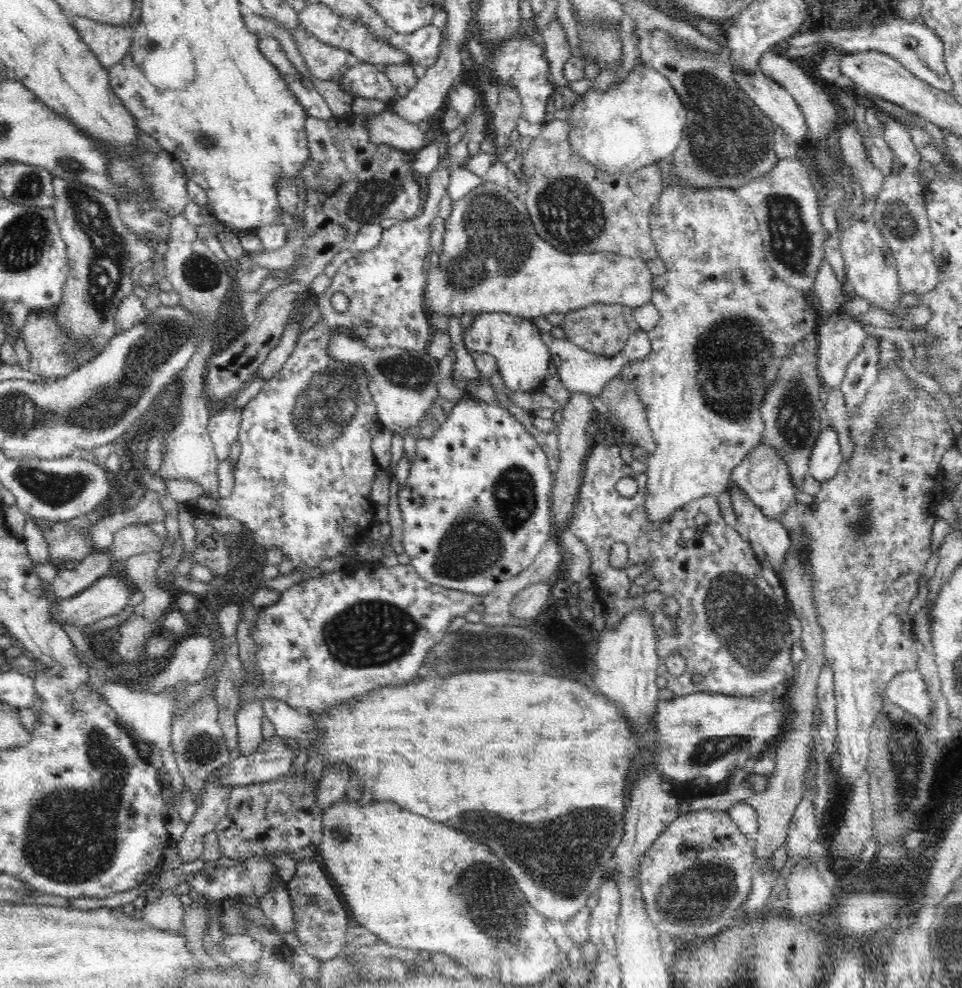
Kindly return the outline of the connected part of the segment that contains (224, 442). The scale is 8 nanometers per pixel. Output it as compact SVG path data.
M230 406L209 417L207 429L219 461L228 461L230 458L230 444L238 438L242 411L242 408Z

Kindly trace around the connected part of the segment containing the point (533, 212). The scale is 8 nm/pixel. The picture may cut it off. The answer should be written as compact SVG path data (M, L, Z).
M566 120L546 122L541 134L533 138L523 156L522 175L530 177L526 182L524 199L536 233L551 246L567 254L604 252L645 261L658 257L650 231L650 212L664 190L659 164L650 164L632 173L607 174L575 154L568 140L570 130L571 125Z

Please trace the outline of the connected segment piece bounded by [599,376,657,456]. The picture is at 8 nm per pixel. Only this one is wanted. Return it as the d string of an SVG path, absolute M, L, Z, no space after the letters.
M616 376L603 387L599 397L625 426L626 437L642 446L650 456L654 454L657 444L646 418L646 405L640 401L636 391L634 382L627 382Z

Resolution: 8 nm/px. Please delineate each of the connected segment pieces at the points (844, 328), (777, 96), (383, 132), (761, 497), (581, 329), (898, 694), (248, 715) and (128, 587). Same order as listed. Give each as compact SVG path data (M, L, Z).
M843 311L839 314L832 314L823 325L818 326L816 332L818 335L817 373L822 387L826 390L832 391L841 388L848 365L860 352L864 341L868 338L862 326L860 321Z
M758 70L733 71L734 80L761 113L782 128L800 146L807 140L807 125L798 103L786 87Z
M388 110L362 120L368 128L371 142L377 145L386 144L400 151L414 152L431 142L431 137L420 130L419 124L413 124Z
M760 443L753 448L732 472L730 480L747 494L751 501L770 519L776 519L782 516L782 513L792 504L796 503L794 494L796 494L796 485L794 479L788 471L788 465L782 455L772 445Z
M596 303L578 310L565 313L564 322L560 327L565 332L565 337L574 345L593 352L614 356L618 354L626 344L630 334L640 330L638 322L634 319L633 309L619 304Z
M918 669L904 670L891 678L886 696L886 700L907 710L924 723L932 715L932 699L928 694L926 681Z
M250 700L244 706L237 709L236 723L239 736L239 749L241 754L248 756L258 750L262 744L264 736L262 735L262 722L265 713L263 712L263 703L259 700Z
M113 573L100 578L93 586L80 592L77 596L62 600L57 606L52 605L50 615L60 625L60 628L72 625L84 629L101 619L119 615L126 608L135 591L131 582L122 581L118 574Z

